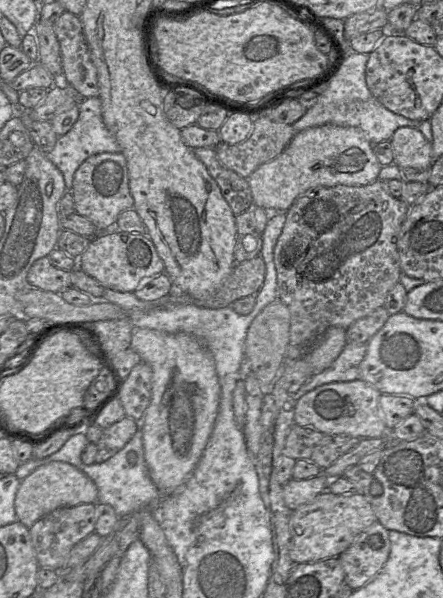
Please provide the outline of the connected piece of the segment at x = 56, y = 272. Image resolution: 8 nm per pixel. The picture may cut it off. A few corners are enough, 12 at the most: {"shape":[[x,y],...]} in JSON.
{"shape":[[49,256],[33,263],[27,281],[60,294],[72,287],[72,271]]}

